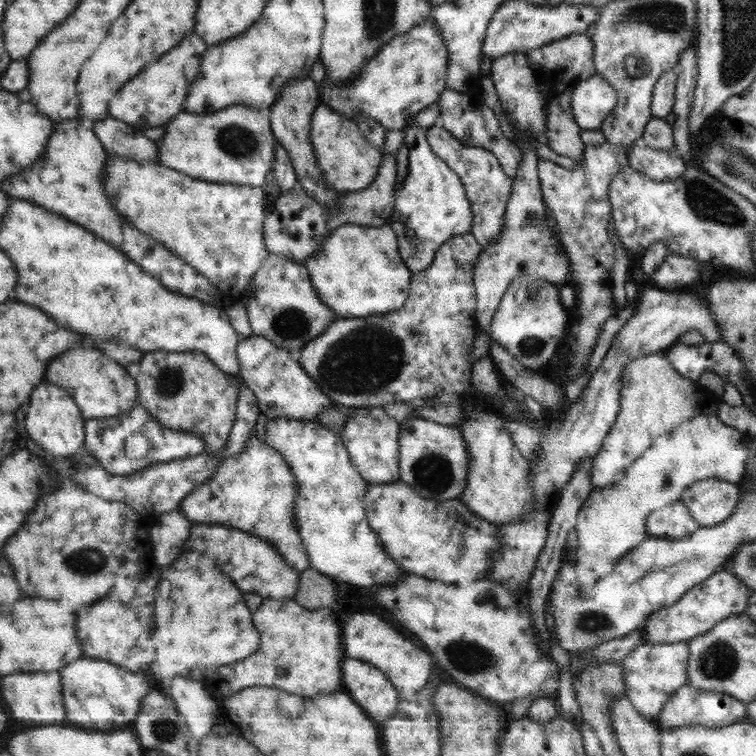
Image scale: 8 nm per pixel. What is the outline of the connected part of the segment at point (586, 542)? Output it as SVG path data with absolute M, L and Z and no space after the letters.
M717 416L692 417L669 433L652 439L644 454L615 476L615 483L591 489L579 508L572 535L578 542L577 582L588 588L608 576L615 564L648 536L647 516L665 505L680 501L685 489L693 482L720 479L740 484L745 474L746 442L746 434L725 425Z

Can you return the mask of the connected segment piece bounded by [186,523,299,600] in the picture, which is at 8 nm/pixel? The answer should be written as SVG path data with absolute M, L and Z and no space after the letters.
M191 524L189 525L188 532L190 532L190 536L186 542L188 548L190 548L190 550L196 550L196 552L204 552L240 590L244 590L244 592L254 592L255 594L260 594L260 597L273 600L281 600L282 598L294 599L294 595L296 595L296 591L299 589L299 572L289 567L288 564L284 562L281 554L265 540L257 536L252 536L247 532L218 524Z

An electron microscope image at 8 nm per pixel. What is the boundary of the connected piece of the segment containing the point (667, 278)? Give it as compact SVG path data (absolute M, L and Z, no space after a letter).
M669 254L653 272L651 283L666 291L688 287L700 276L700 263L684 256Z

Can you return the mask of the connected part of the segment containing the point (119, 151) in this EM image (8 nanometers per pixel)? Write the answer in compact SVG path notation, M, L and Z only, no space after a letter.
M104 118L102 122L96 122L91 130L108 155L118 155L136 162L157 161L157 143L124 122Z

